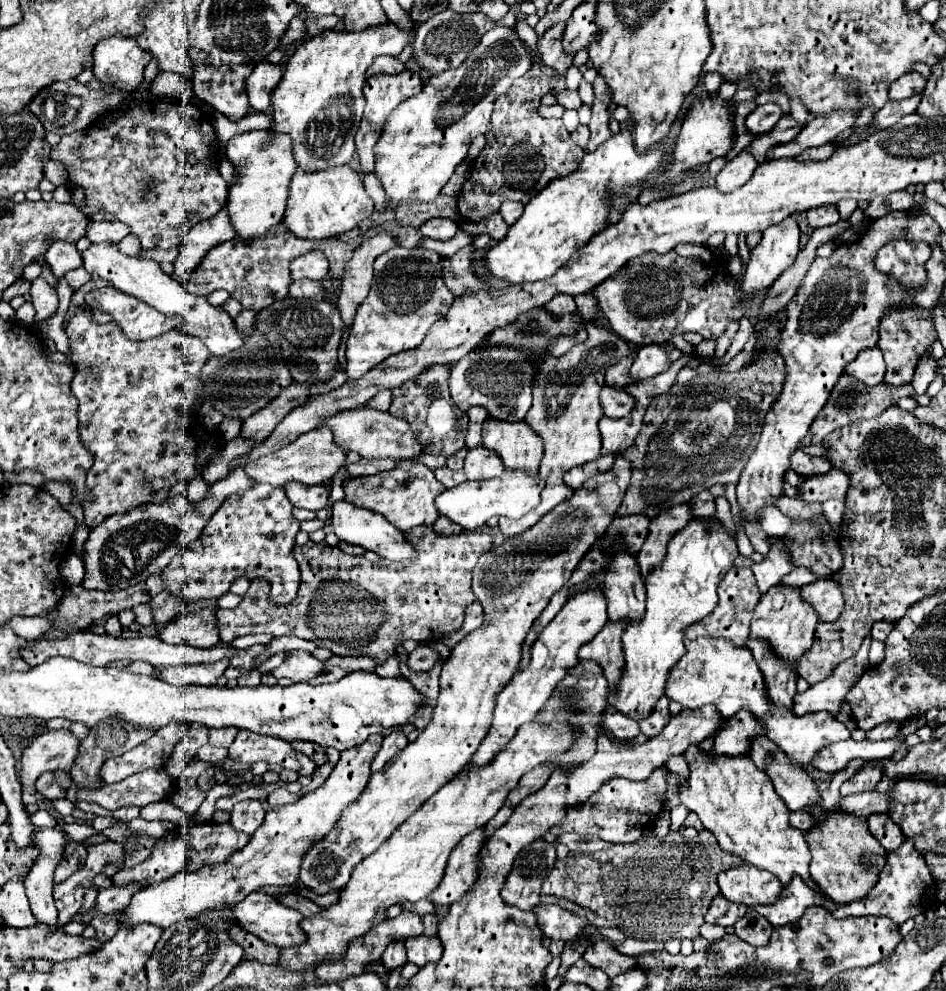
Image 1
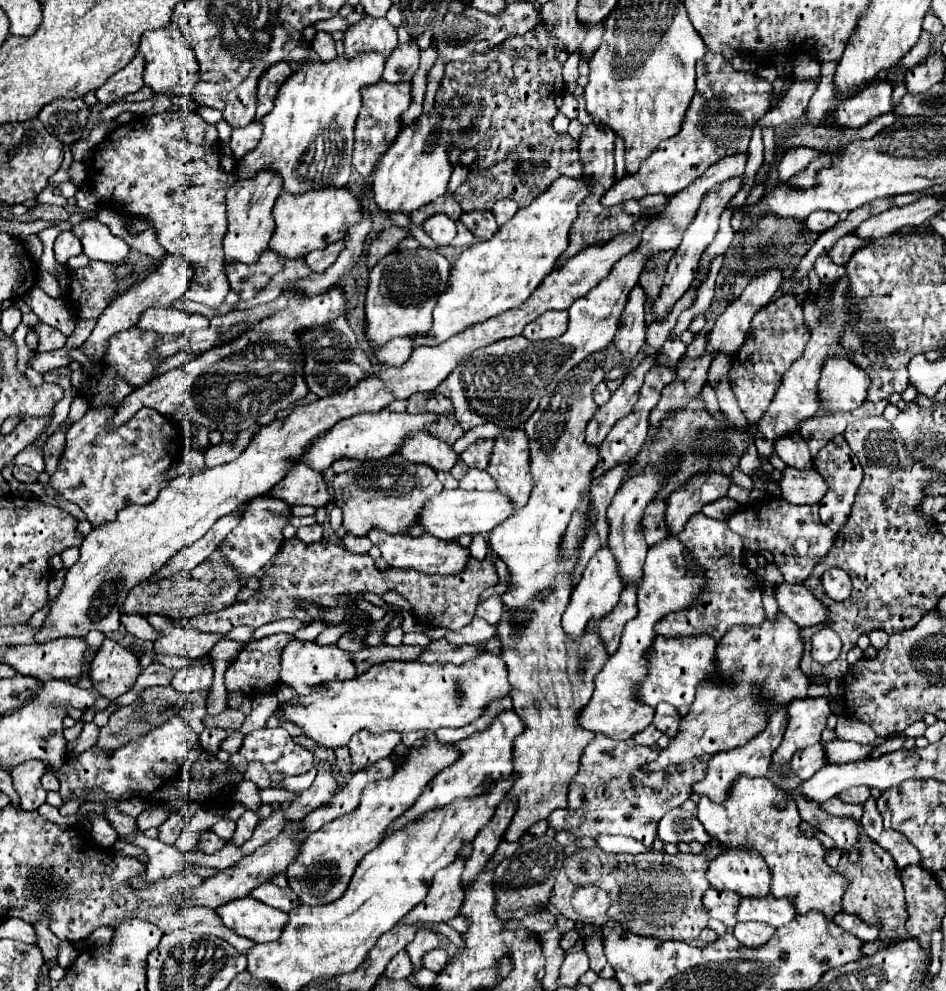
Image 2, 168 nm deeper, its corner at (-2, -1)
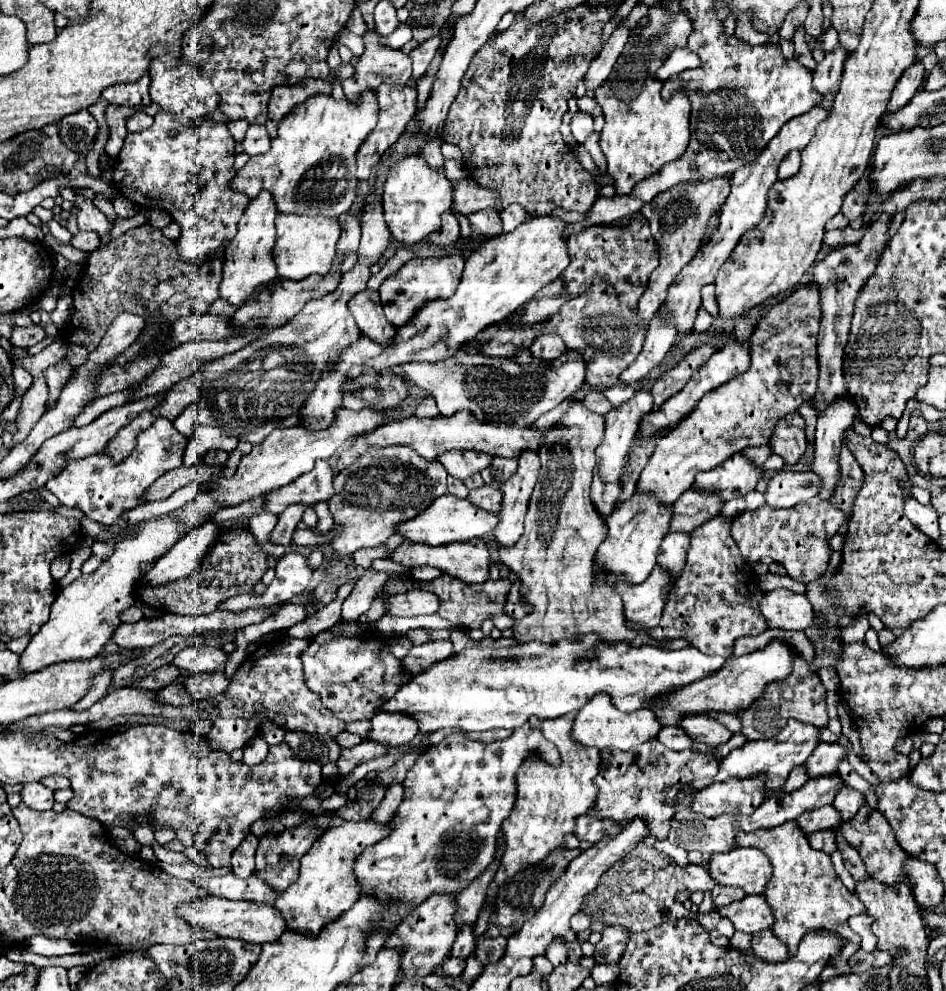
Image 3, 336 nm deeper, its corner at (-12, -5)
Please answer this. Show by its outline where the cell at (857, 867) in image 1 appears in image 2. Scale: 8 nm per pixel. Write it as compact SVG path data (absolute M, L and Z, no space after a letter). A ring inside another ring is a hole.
M859 838L857 844L859 844L857 850L861 854L857 864L847 860L849 856L839 848L829 850L825 858L849 882L843 894L843 910L849 914L859 914L867 922L883 922L883 934L879 936L879 940L899 938L905 934L903 922L907 920L907 910L905 910L905 898L903 898L903 884L897 878L895 862L891 854L887 854L887 850L883 850L879 844L871 842L871 838Z

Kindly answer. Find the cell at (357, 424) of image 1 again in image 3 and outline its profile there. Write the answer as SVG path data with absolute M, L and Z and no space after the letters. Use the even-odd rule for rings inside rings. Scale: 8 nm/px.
M451 450L451 452L441 454L441 458L437 458L437 460L445 466L445 470L451 476L455 476L459 480L465 480L471 474L481 472L483 468L491 466L493 456L479 454L479 452L465 452L465 454L461 454L461 450Z

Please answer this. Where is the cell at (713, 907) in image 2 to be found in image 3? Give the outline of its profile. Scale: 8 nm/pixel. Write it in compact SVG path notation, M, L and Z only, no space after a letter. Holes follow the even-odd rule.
M715 886L711 890L711 896L713 896L713 904L715 906L727 906L727 902L735 902L735 900L741 900L745 896L745 892L741 888L731 888L731 886Z

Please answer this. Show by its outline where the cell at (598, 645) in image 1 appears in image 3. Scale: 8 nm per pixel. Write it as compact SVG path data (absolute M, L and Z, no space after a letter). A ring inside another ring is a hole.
M657 566L651 576L641 582L641 584L627 584L625 580L617 582L617 590L623 600L625 608L625 618L631 622L641 622L647 628L653 628L659 624L663 606L665 606L665 596L661 596L661 588L669 584L671 576L665 568Z

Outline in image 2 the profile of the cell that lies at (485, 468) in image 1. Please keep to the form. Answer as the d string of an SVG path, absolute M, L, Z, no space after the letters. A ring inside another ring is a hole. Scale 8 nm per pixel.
M471 468L461 480L459 480L459 488L463 490L495 490L495 478L491 478L491 474L487 470L479 470L479 468Z

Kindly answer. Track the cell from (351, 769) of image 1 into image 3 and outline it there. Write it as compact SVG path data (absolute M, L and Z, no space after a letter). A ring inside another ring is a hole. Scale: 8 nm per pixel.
M377 712L371 720L371 734L369 740L383 742L391 748L407 746L419 732L419 726L413 716L409 714L391 714L391 712Z

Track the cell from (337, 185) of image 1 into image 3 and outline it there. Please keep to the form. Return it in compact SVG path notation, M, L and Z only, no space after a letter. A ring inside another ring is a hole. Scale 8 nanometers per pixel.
M279 214L275 220L277 240L273 246L273 260L277 264L277 274L287 280L301 280L309 274L327 274L335 258L335 246L341 236L341 226L337 220L305 218L295 214Z

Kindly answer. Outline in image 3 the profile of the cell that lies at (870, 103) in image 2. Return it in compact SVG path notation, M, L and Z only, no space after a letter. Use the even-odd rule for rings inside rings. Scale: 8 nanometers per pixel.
M915 62L913 66L909 66L903 76L899 78L891 100L889 100L889 110L895 110L897 106L905 106L905 102L909 102L909 98L913 98L913 94L921 88L925 80L925 66L923 62Z

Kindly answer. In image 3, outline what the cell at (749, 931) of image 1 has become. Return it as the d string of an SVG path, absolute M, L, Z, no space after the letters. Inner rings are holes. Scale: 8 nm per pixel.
M771 930L753 934L753 952L757 958L761 958L765 962L783 962L787 958L783 942L779 938L775 938L771 934Z

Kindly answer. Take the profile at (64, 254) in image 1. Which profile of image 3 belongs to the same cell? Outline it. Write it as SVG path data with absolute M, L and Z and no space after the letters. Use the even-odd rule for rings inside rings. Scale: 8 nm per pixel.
M77 232L71 238L71 244L79 250L95 250L99 246L99 236L93 232Z

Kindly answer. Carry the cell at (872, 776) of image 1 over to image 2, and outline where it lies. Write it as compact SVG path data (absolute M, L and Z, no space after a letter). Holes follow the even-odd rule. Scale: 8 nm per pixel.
M855 786L855 788L849 788L849 790L841 792L839 798L841 798L843 802L863 804L863 802L867 802L867 798L871 798L871 788L867 788L867 786Z

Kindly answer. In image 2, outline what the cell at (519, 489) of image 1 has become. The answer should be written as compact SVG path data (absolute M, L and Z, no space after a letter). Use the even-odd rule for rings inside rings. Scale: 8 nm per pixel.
M443 490L435 498L427 500L425 510L419 514L419 524L433 536L443 540L455 540L461 534L483 534L487 536L497 524L507 520L515 510L515 504L507 494L493 490L493 492L479 492L479 490Z

